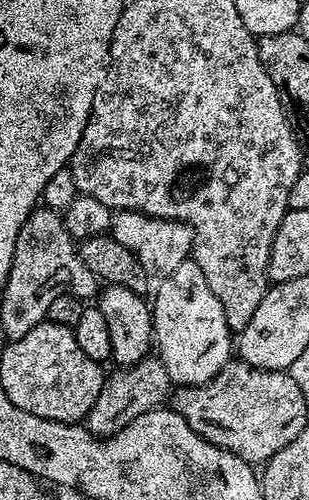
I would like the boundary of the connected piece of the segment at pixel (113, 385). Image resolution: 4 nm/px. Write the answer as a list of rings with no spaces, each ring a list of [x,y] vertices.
[[[149,356],[140,362],[135,362],[127,368],[109,373],[104,379],[102,392],[94,402],[94,408],[88,413],[86,425],[97,436],[111,436],[117,434],[126,424],[130,424],[138,416],[146,412],[163,407],[169,401],[174,390],[171,376],[166,372],[159,357]]]

